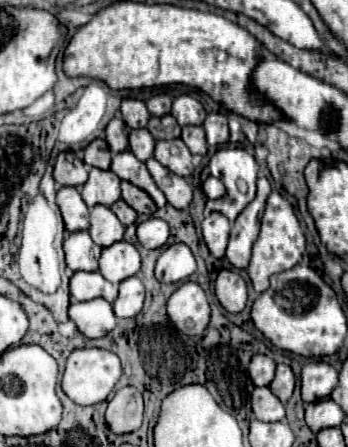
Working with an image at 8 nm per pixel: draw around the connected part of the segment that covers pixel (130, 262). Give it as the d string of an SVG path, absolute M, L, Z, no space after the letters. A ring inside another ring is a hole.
M126 240L114 242L114 246L102 248L98 270L112 284L120 284L140 270L140 254Z

